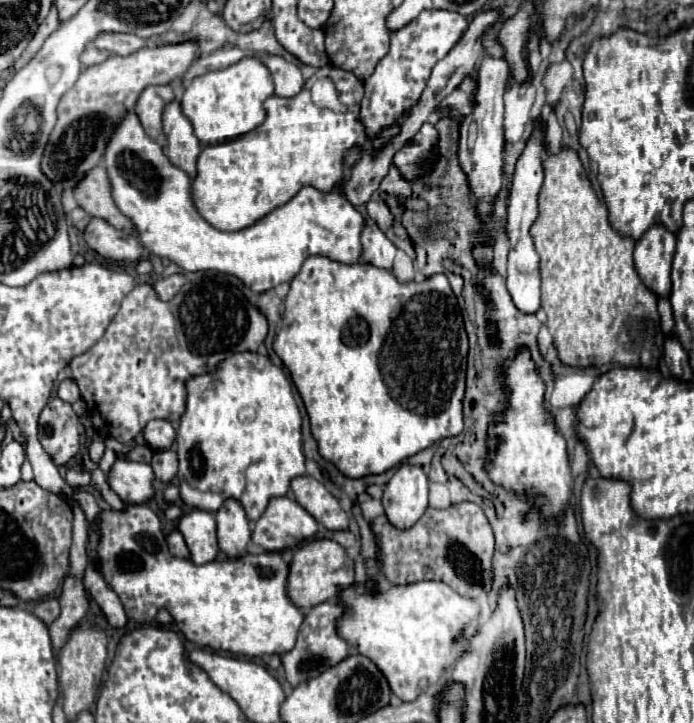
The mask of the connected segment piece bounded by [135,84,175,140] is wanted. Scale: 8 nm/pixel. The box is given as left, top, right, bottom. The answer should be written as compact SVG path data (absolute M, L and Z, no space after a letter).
M169 84L167 86L149 86L139 96L137 106L135 106L135 114L139 116L147 136L151 140L159 140L163 110L173 100L175 100L175 92L173 92L173 88Z

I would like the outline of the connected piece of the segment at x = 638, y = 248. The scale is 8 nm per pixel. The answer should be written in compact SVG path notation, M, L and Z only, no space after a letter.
M653 224L639 240L635 240L635 270L643 284L657 296L671 290L671 260L675 252L675 234L663 224Z

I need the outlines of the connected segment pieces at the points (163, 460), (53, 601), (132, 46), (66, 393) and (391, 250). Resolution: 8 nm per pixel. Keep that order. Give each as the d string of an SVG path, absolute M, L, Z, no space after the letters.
M157 450L151 460L151 468L157 480L173 482L177 474L177 454L173 450Z
M43 598L41 602L35 604L33 612L45 622L51 624L59 616L59 600L57 598Z
M107 32L107 34L101 34L95 40L95 46L103 48L103 50L109 50L111 54L117 54L117 56L129 56L129 54L145 48L147 40L143 40L143 38L135 36L135 34L113 34L113 32Z
M63 380L59 386L57 386L57 396L61 398L61 400L65 400L65 402L77 402L79 398L81 398L81 394L79 394L79 386L73 382L73 380Z
M377 224L373 226L365 226L361 232L361 242L363 242L363 260L377 266L377 268L385 268L391 270L393 268L393 258L395 258L395 244L377 228Z

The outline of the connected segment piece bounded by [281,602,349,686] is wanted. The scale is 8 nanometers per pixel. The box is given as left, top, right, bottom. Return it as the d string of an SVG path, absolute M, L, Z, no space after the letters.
M323 602L309 610L309 614L305 616L305 620L299 628L295 648L281 656L285 676L291 686L297 686L309 678L317 678L321 672L325 672L327 668L333 668L333 664L339 664L341 660L345 660L349 656L349 642L337 634L337 624L339 624L343 612L345 612L345 608L339 602Z

